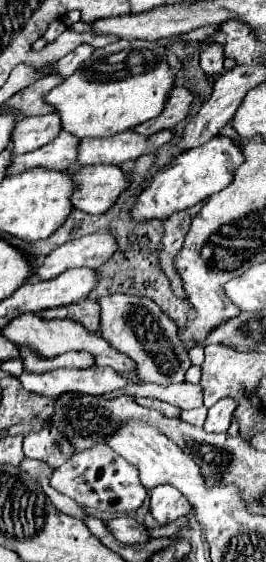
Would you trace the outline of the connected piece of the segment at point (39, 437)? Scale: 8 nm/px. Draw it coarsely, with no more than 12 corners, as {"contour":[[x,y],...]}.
{"contour":[[47,427],[23,439],[29,459],[57,469],[75,455],[75,447]]}

